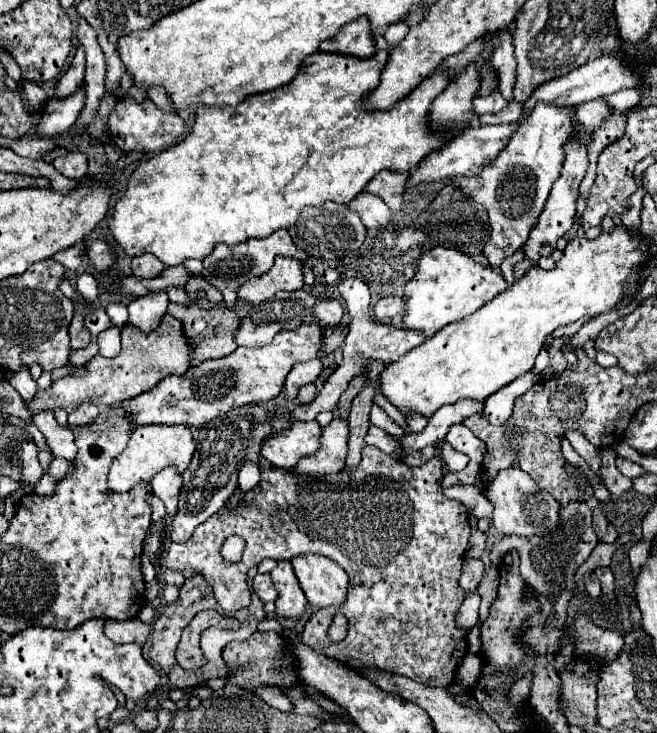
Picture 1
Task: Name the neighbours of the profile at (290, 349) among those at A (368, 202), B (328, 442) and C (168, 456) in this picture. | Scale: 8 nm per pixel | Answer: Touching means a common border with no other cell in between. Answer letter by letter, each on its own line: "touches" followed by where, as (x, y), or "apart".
A: apart
B: apart
C: touches (165, 424)

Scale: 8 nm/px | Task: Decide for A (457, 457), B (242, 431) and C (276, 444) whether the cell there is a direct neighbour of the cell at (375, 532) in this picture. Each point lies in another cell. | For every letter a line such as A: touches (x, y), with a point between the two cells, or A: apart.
A: touches (442, 460)
B: touches (207, 519)
C: touches (282, 468)

